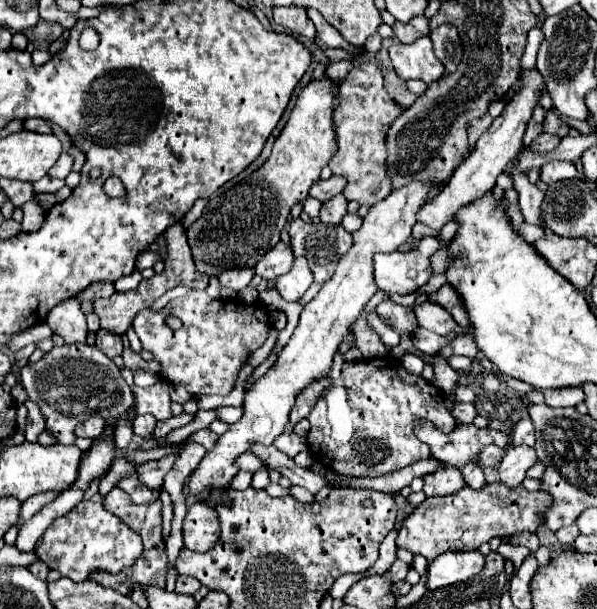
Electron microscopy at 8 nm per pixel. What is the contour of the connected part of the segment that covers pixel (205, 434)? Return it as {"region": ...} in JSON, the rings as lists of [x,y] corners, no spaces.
{"region":[[[199,430],[199,432],[195,432],[195,434],[191,434],[187,440],[191,440],[191,442],[197,442],[197,444],[201,444],[201,446],[205,446],[207,450],[211,450],[215,444],[217,444],[217,434],[213,434],[211,430]]]}

